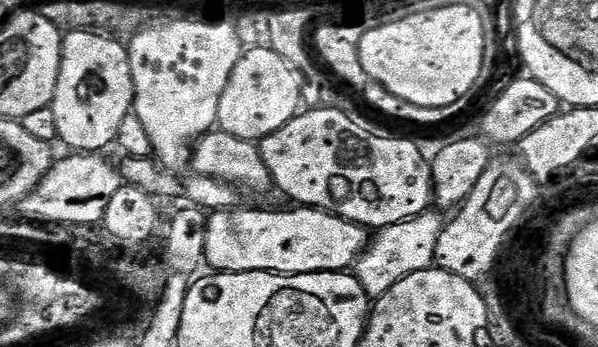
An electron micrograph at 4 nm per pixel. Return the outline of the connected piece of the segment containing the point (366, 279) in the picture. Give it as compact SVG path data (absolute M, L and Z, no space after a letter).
M435 213L419 214L401 224L389 224L368 241L362 256L353 267L355 279L361 284L361 288L365 288L368 299L385 296L385 292L389 292L393 284L401 284L405 276L413 276L413 272L430 270L435 266L437 240L445 225L445 218Z

